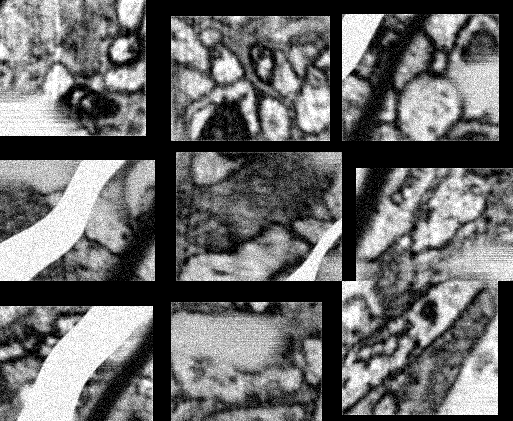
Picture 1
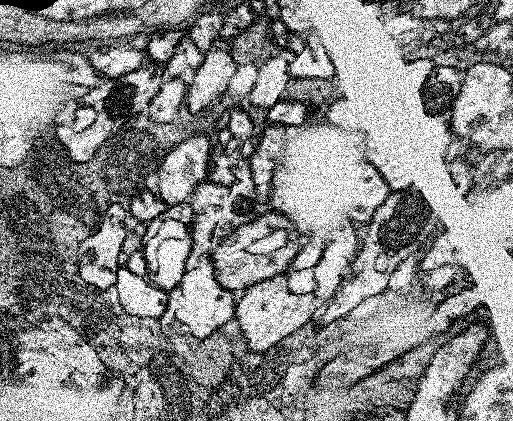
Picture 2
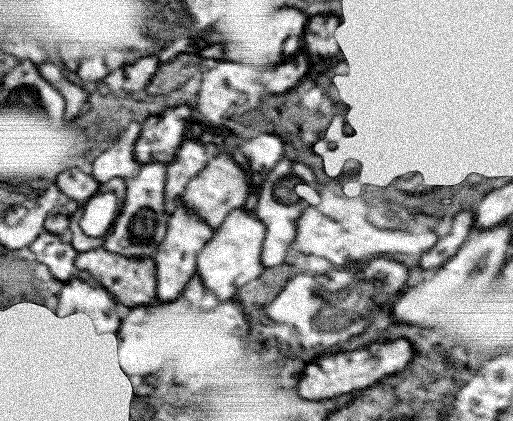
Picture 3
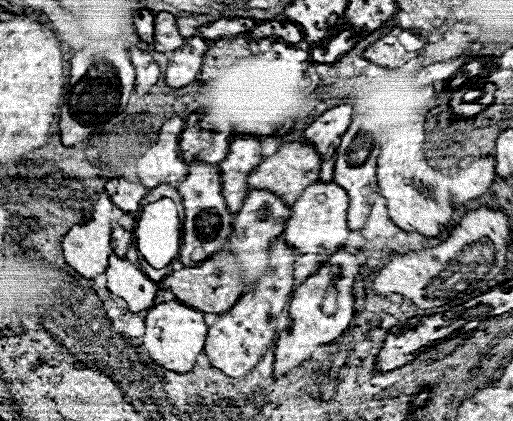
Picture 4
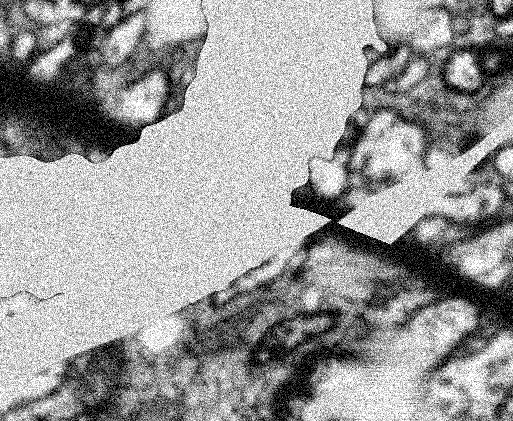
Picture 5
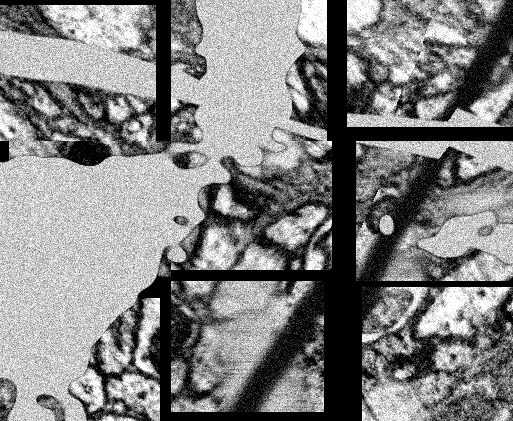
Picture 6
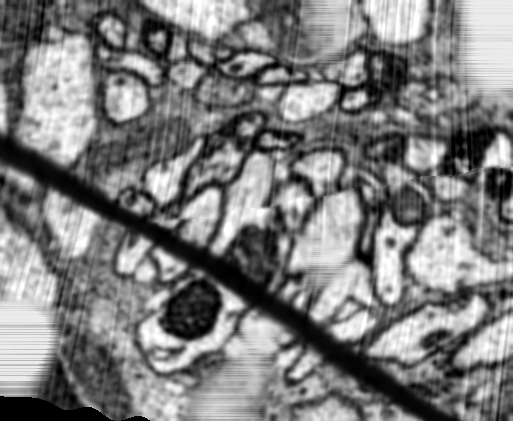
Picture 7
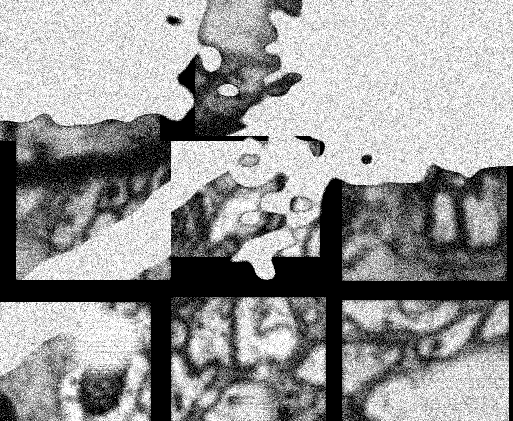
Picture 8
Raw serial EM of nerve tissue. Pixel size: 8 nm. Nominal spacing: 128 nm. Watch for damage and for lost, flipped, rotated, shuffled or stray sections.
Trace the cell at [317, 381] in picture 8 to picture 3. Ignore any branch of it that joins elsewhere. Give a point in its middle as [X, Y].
[335, 306]

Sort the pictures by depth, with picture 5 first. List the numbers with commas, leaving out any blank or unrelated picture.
5, 2, 1, 4, 3, 6, 7, 8

